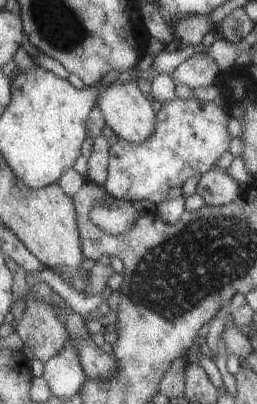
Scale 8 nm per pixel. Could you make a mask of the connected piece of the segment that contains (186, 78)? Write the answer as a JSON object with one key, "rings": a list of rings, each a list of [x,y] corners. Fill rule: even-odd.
{"rings":[[[205,51],[194,53],[186,61],[177,65],[171,71],[171,80],[183,83],[185,87],[197,89],[211,86],[219,73],[215,63],[206,55]]]}

